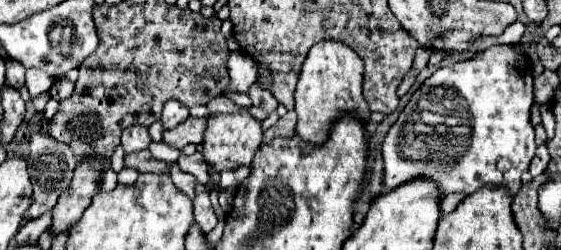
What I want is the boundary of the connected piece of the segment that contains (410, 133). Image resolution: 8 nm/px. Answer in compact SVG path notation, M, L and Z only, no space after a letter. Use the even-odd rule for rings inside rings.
M496 45L472 59L440 67L412 95L382 143L384 187L392 191L410 179L430 179L438 187L440 197L450 193L472 195L484 185L502 185L510 195L516 195L522 187L520 175L528 171L530 159L536 153L534 127L530 125L530 107L534 103L532 81L530 61L518 55L512 45Z

